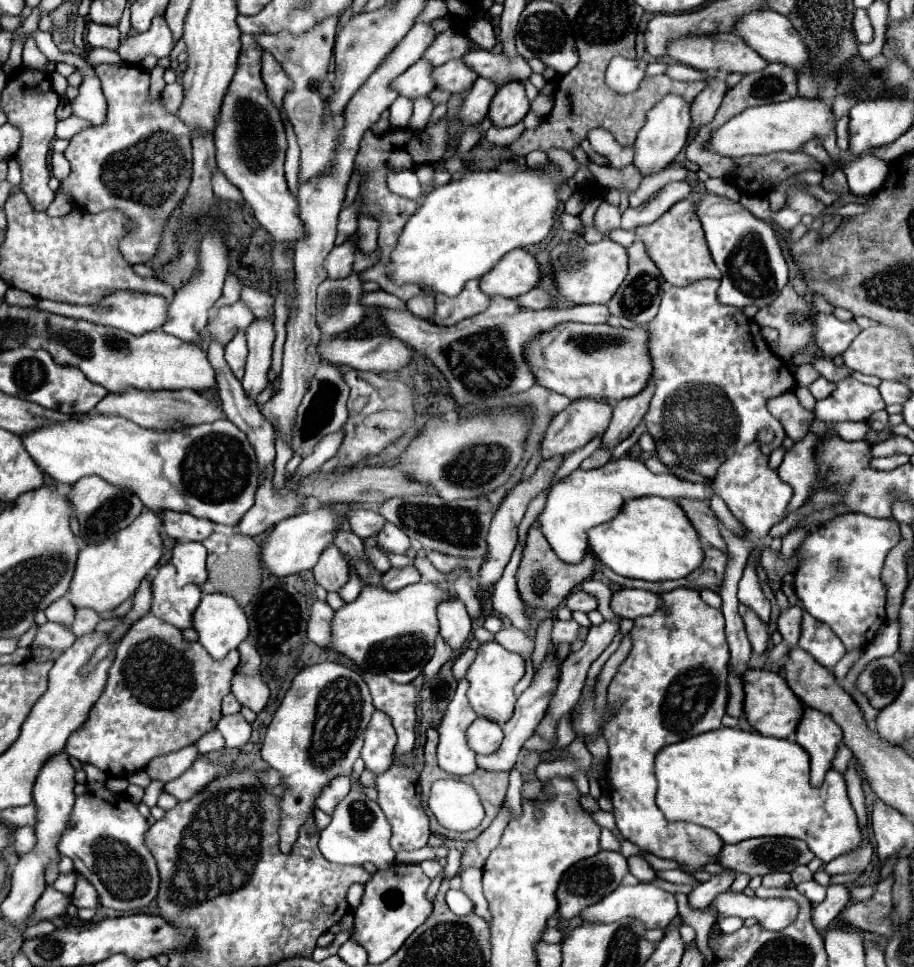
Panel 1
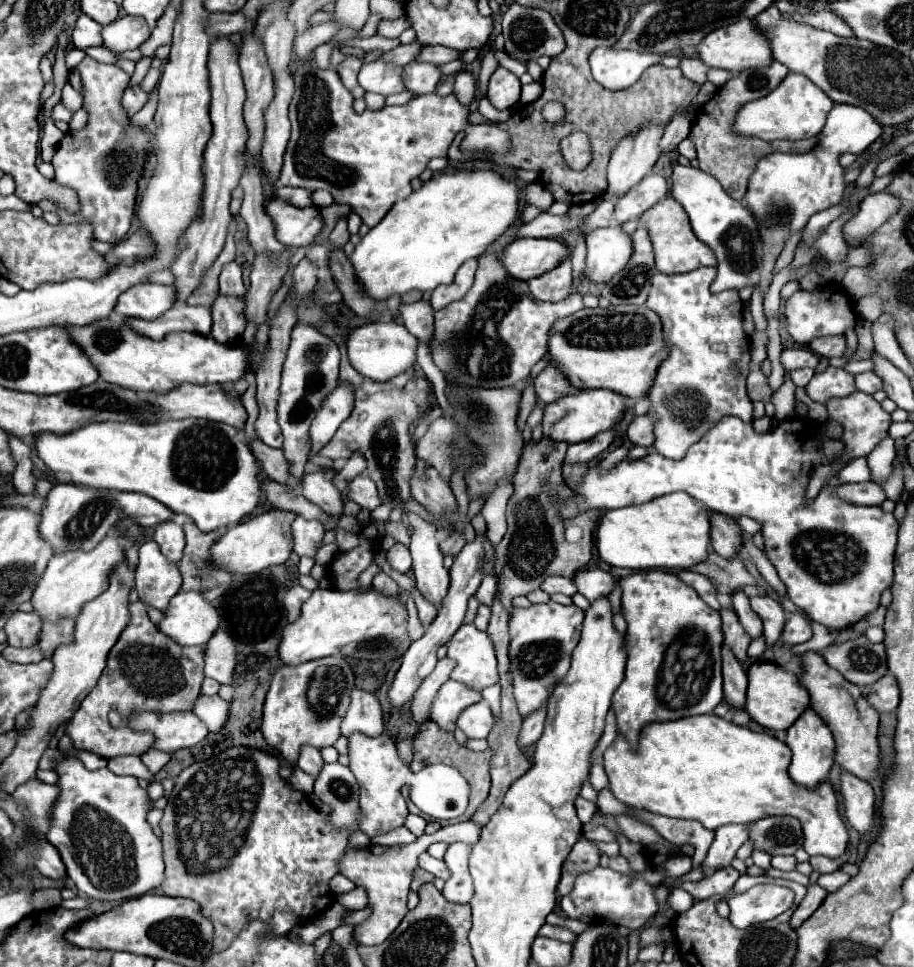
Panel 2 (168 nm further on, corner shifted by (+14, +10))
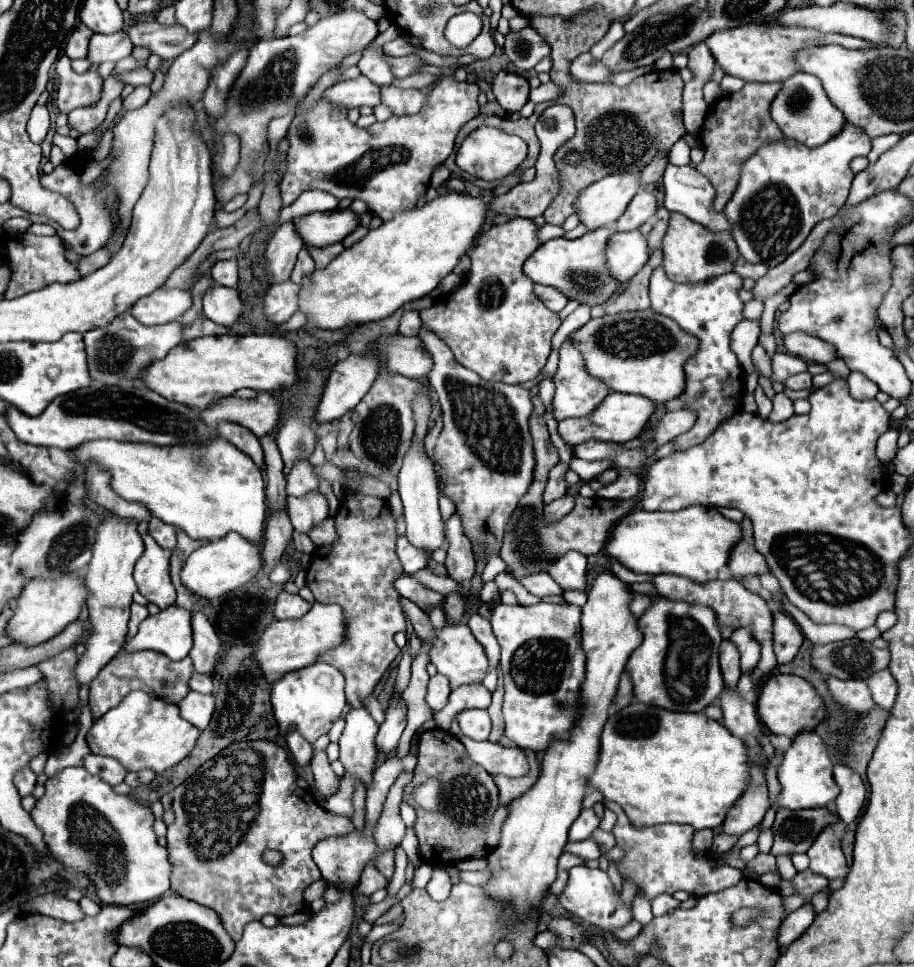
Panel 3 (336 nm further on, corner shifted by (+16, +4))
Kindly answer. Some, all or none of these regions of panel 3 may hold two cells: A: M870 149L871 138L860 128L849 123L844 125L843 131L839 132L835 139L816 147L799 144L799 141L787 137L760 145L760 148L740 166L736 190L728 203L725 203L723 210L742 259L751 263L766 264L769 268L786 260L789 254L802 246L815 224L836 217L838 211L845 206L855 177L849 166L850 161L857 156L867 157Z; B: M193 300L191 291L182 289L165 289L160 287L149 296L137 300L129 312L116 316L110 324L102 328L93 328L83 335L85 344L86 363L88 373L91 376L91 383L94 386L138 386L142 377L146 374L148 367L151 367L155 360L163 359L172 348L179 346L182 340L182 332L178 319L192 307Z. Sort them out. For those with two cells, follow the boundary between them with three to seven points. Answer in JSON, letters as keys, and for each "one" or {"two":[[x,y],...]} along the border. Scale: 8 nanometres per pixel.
{"A":"one","B":{"two":[[128,312],[147,325],[176,321]]}}

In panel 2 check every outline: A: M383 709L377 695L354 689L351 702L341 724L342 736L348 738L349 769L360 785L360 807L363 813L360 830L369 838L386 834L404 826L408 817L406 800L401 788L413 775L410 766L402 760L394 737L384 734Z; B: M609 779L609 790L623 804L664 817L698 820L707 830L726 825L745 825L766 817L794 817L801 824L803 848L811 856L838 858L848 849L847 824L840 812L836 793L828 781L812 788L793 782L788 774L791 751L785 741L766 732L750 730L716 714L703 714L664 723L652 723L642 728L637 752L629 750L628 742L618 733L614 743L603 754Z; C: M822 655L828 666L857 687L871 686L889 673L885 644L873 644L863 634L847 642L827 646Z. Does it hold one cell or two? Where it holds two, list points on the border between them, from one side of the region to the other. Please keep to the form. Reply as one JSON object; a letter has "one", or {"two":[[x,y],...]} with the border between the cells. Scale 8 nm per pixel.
{"A":{"two":[[383,734],[370,737],[361,732],[354,732],[349,738]]},"B":"one","C":"one"}

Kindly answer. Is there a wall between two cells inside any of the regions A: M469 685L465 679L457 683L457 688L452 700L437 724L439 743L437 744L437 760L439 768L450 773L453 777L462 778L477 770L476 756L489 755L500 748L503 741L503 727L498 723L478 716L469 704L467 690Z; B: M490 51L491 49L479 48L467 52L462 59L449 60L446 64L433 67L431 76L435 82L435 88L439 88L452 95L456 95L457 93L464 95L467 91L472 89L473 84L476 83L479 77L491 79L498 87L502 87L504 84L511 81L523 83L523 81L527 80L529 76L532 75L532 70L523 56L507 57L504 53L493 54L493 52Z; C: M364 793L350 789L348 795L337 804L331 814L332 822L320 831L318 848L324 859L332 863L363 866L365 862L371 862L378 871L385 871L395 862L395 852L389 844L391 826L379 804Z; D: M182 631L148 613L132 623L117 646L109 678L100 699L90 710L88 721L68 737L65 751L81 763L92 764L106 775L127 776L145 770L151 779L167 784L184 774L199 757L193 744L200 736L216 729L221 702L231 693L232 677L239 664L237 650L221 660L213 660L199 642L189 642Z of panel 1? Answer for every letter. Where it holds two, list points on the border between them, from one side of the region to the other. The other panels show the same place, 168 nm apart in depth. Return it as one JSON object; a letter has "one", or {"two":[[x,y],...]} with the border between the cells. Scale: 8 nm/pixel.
{"A":{"two":[[478,716],[465,730],[466,743],[476,755]]},"B":{"two":[[460,59],[470,68],[478,77]]},"C":"one","D":{"two":[[192,745],[190,743],[176,751],[156,755],[145,766],[145,769]]}}

